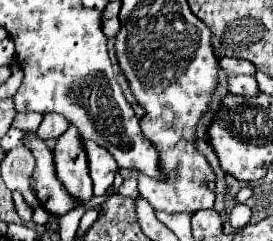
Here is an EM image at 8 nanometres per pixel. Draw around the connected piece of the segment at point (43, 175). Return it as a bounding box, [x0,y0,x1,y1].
[25,132,77,214]

